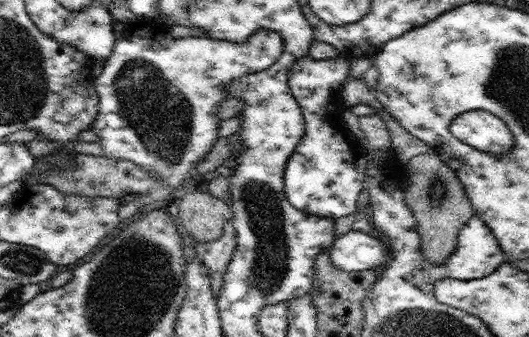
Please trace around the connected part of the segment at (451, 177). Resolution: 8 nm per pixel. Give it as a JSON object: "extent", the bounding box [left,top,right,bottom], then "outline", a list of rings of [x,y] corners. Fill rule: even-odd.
{"extent":[404,149,476,264],"outline":[[[433,149],[412,157],[406,167],[410,181],[404,190],[404,198],[415,218],[422,254],[431,264],[444,264],[456,250],[460,229],[476,212],[456,172]]]}

